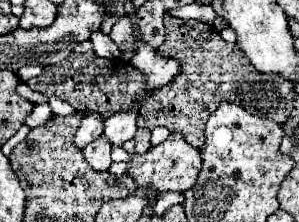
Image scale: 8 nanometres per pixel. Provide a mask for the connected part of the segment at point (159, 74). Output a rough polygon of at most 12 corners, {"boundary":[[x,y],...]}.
{"boundary":[[142,43],[130,61],[152,93],[176,79],[180,63]]}

